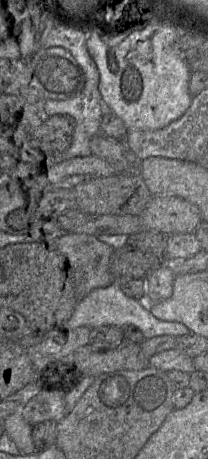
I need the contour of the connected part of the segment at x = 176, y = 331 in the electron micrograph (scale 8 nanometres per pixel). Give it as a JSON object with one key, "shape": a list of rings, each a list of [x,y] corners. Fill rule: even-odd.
{"shape":[[[114,278],[108,286],[93,289],[87,296],[78,301],[72,316],[61,328],[74,329],[81,326],[94,328],[104,325],[122,327],[127,324],[137,326],[145,339],[163,335],[179,337],[190,333],[190,330],[183,323],[156,318],[150,312],[149,305],[145,300],[129,297],[120,289],[117,278]]]}

